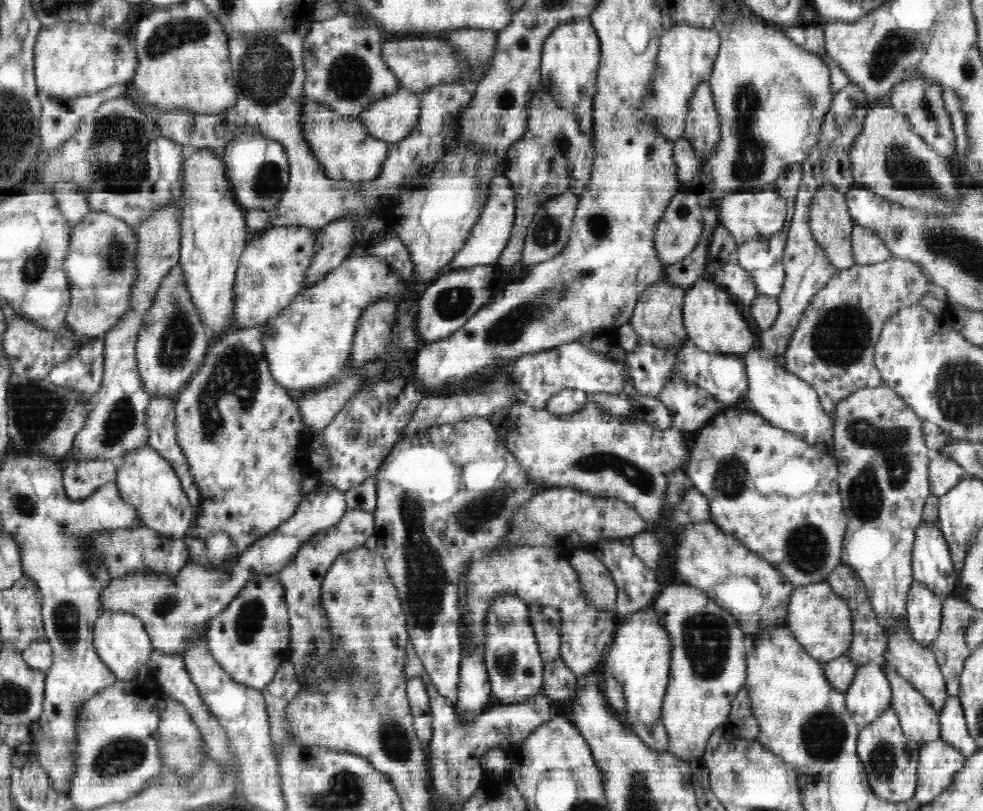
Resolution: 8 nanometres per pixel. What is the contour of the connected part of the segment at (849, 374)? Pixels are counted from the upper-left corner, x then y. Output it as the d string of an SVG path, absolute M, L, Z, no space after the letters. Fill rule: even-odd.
M890 258L886 262L870 265L855 265L839 271L812 299L809 308L801 317L800 324L789 337L788 348L784 353L776 353L772 358L784 370L799 376L816 390L823 409L831 417L836 412L836 404L858 389L877 388L882 385L881 376L875 365L875 348L885 322L898 308L919 304L922 297L932 295L938 300L946 300L948 292L928 281L927 273L920 262Z

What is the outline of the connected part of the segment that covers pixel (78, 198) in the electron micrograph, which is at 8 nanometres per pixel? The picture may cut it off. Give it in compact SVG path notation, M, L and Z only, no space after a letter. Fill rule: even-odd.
M56 183L52 191L54 197L56 197L60 214L64 215L64 219L68 221L68 227L76 227L90 212L88 199L80 194L80 187L76 187L76 183Z

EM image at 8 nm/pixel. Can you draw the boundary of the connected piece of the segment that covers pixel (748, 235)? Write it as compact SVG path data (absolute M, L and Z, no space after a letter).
M769 186L750 191L732 192L724 196L718 202L717 213L720 224L732 233L732 239L739 244L780 232L789 217L787 200L782 198L775 188Z

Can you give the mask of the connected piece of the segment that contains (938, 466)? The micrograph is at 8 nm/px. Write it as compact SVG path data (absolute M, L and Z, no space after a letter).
M939 451L932 453L929 464L929 485L932 495L946 494L965 476L965 470L955 460L942 456Z

